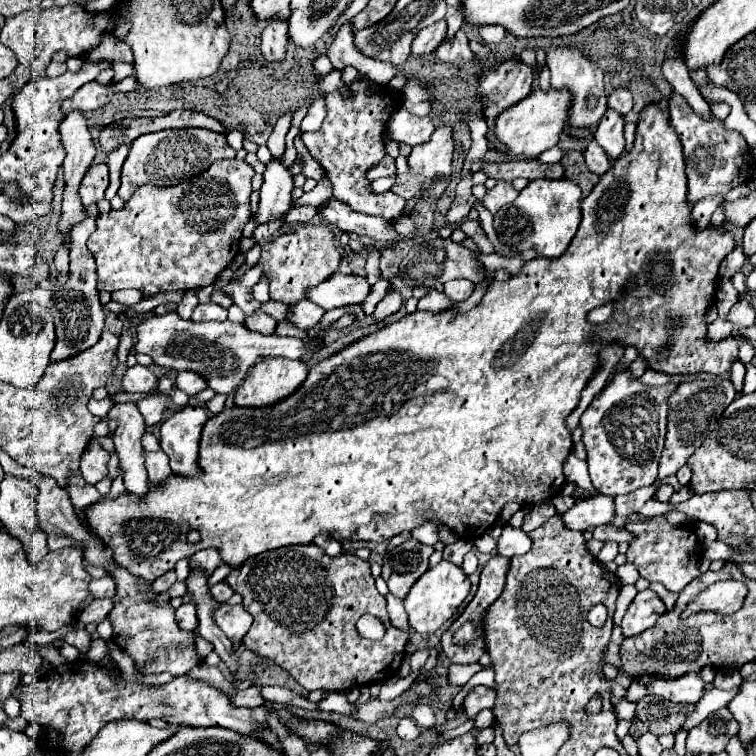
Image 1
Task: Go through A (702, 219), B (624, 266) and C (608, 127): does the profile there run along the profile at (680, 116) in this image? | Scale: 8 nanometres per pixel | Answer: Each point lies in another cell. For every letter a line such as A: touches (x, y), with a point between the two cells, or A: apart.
A: touches (708, 196)
B: touches (682, 153)
C: apart

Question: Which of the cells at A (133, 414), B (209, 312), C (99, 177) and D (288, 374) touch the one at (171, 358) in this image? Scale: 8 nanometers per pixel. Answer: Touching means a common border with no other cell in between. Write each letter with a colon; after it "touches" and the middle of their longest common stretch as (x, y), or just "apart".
A: apart
B: touches (208, 321)
C: apart
D: touches (259, 360)

